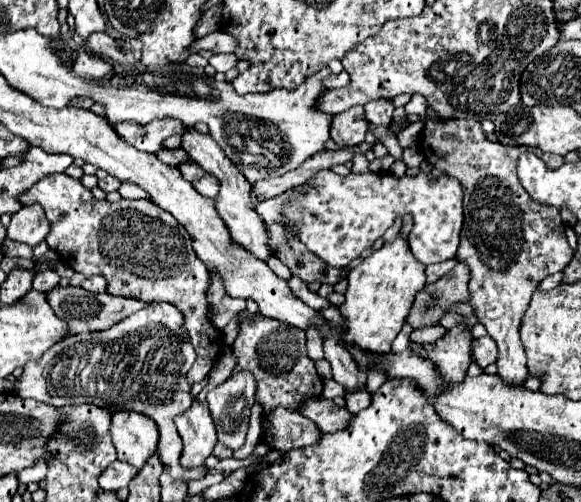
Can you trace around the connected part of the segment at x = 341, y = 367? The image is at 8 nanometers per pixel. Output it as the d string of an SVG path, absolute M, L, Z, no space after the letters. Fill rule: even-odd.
M332 334L324 338L324 358L332 364L332 374L338 384L346 388L346 394L354 394L364 390L366 386L366 372L352 362L352 354L338 344L338 336Z

